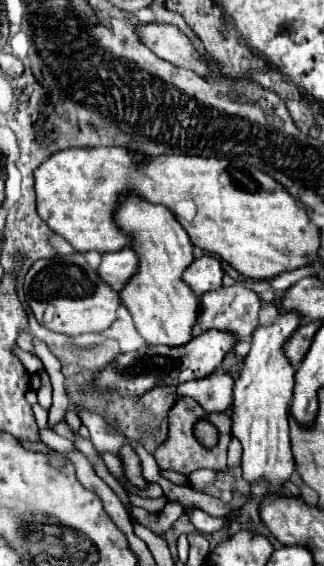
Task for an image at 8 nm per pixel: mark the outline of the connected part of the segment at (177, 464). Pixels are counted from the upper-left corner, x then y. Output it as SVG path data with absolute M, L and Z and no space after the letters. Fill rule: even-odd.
M181 396L177 398L177 402L173 404L173 410L169 410L169 432L167 432L167 438L165 442L155 450L155 460L159 464L161 470L175 470L175 472L181 472L185 476L189 476L193 470L199 470L199 468L213 468L213 470L225 470L225 460L227 460L227 446L229 446L229 440L231 440L231 416L233 416L233 410L231 406L223 412L213 412L213 414L207 414L199 402L195 402L191 396ZM201 416L207 416L219 430L219 444L213 448L213 450L207 450L203 448L195 438L193 438L193 422Z

